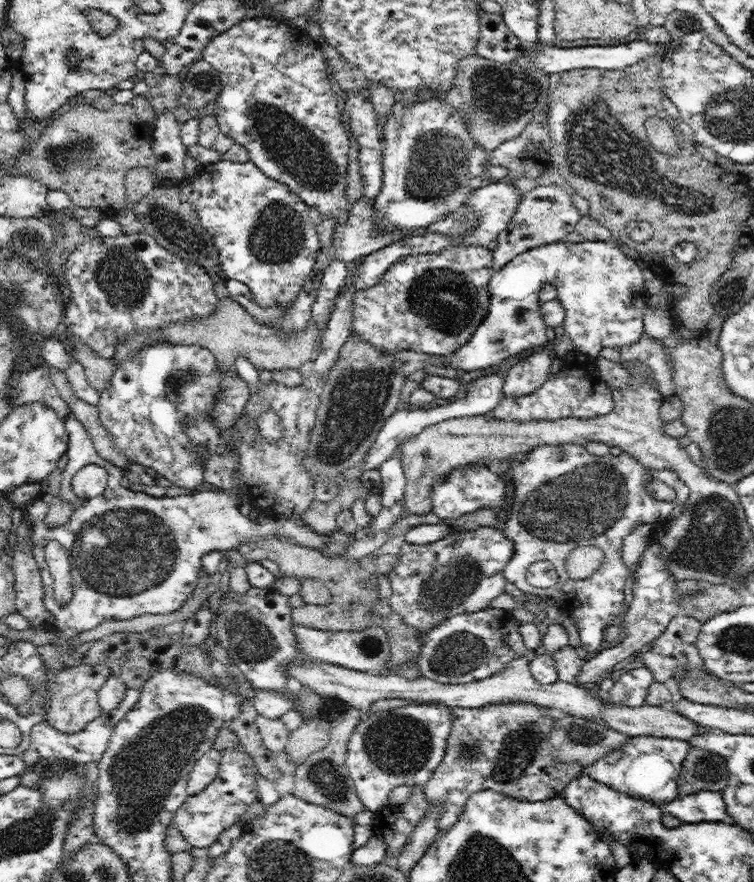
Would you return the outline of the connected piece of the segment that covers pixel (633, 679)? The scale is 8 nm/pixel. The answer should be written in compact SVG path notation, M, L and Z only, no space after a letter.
M646 665L628 669L613 684L606 701L620 706L642 706L642 704L646 704L644 698L654 681L654 673Z

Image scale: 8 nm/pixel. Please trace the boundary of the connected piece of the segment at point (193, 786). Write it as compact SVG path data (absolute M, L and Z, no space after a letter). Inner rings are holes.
M208 748L201 756L192 763L192 771L187 783L189 797L205 790L216 778L220 771L220 758L222 753L219 750Z

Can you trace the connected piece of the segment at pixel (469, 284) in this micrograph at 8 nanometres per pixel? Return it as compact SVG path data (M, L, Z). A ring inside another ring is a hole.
M456 245L439 253L402 257L384 273L377 285L356 291L352 298L352 334L370 343L380 353L412 350L446 357L458 352L476 333L490 307L488 281L497 268L487 246Z

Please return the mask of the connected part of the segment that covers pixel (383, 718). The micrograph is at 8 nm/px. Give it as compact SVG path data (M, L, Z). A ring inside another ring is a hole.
M408 703L400 708L384 709L366 714L352 733L347 744L346 769L355 783L358 797L368 811L378 812L388 806L390 793L398 786L425 786L446 754L446 738L450 736L450 707L442 703Z

